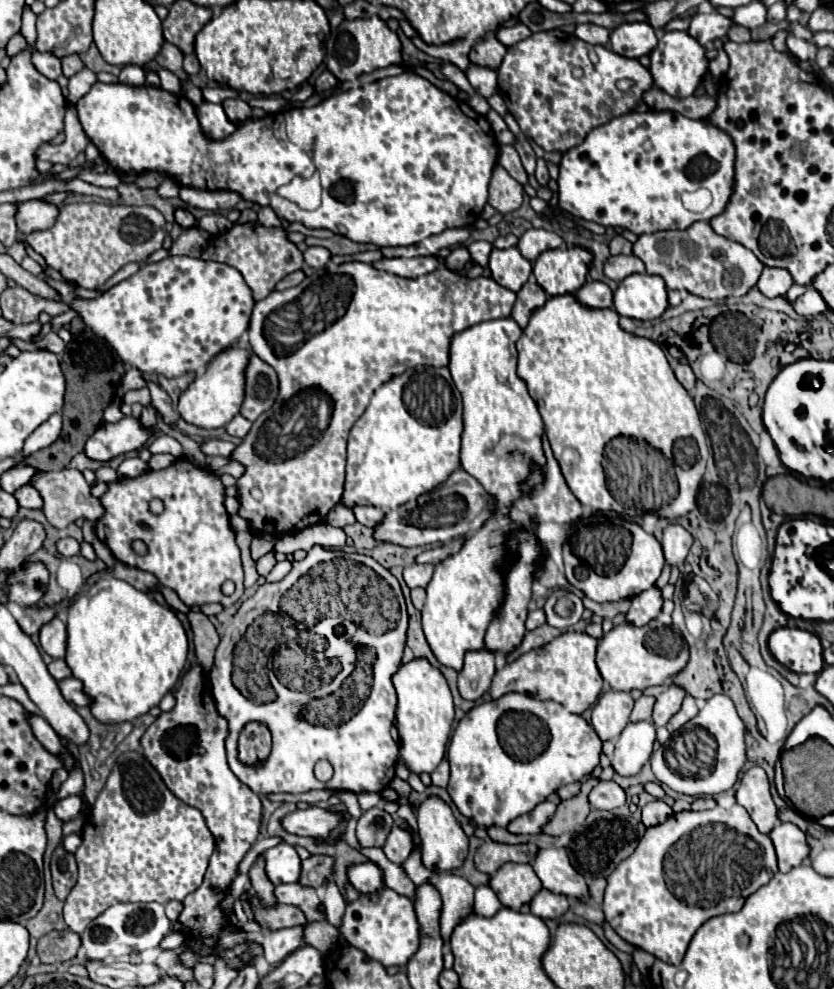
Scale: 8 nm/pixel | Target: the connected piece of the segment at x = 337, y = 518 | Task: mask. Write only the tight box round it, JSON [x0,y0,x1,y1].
[326,504,356,528]

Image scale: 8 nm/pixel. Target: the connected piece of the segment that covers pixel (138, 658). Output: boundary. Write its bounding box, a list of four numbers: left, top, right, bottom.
[66,576,188,722]

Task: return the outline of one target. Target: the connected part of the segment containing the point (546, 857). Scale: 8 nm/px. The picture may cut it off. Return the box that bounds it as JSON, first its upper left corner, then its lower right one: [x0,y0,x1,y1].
[532,848,588,898]

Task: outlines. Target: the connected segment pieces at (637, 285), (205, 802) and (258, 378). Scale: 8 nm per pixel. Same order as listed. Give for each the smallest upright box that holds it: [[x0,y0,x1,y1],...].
[[614,274,668,320],[142,666,262,946],[240,356,278,422]]

